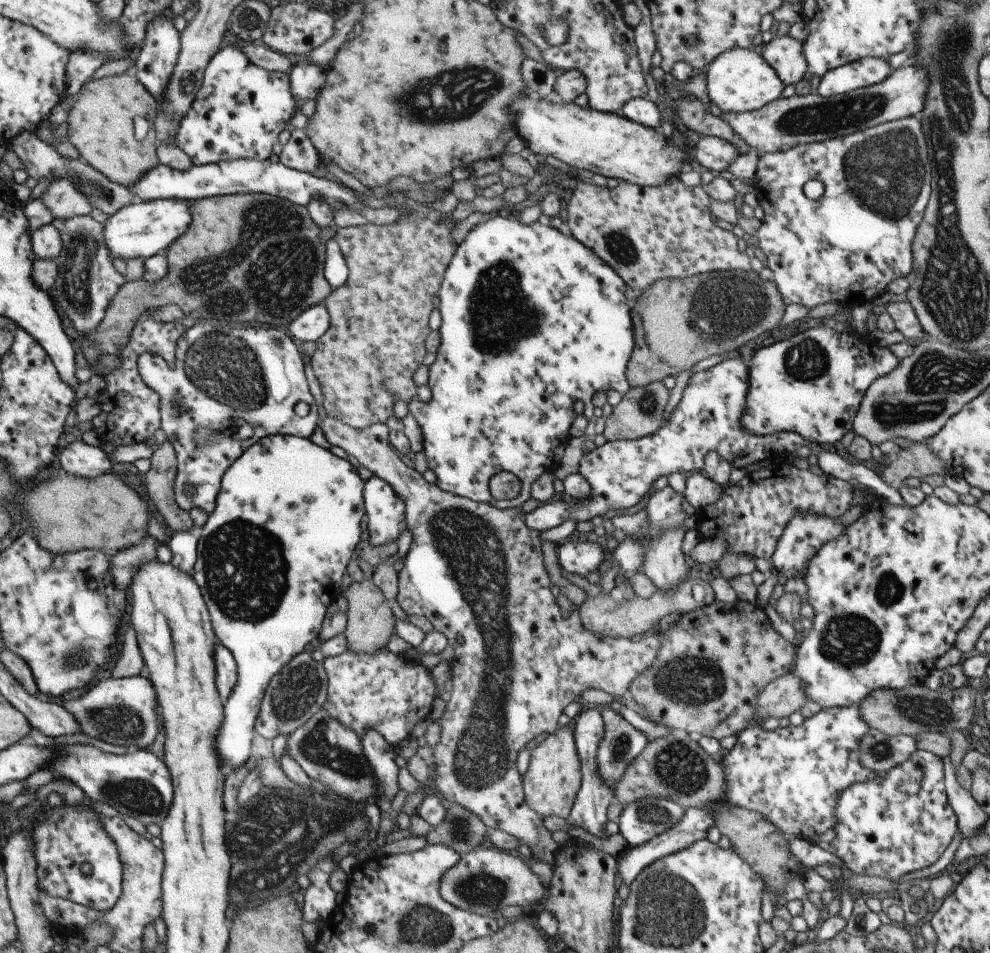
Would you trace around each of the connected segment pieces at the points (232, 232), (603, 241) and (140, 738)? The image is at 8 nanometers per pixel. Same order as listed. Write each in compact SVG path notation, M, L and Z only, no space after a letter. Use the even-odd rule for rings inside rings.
M236 193L191 202L191 217L188 230L165 251L168 265L165 281L150 283L143 278L125 281L105 310L102 322L83 336L87 341L81 346L82 352L86 347L97 347L102 353L118 355L129 341L130 329L140 315L169 304L175 304L184 315L200 321L260 322L270 327L286 328L307 308L320 304L333 291L324 276L324 265L327 242L335 235L334 227L318 226L311 219L307 206L264 193Z
M672 177L663 185L659 185L658 187L641 187L640 185L620 181L614 189L586 182L584 183L584 180L580 180L575 189L573 189L570 202L568 202L567 211L569 217L566 226L568 226L567 230L570 235L572 235L578 242L581 242L584 246L592 249L592 252L596 253L596 256L599 256L606 264L609 264L628 287L636 288L636 290L640 290L640 292L645 291L660 279L685 279L693 277L694 275L706 274L707 272L714 271L750 271L750 252L740 251L738 249L738 237L736 237L732 231L727 231L716 225L714 220L712 220L709 203L710 198L708 193L701 185L698 185L697 187L686 187L678 177Z
M141 675L123 679L110 678L96 683L78 700L67 702L61 699L59 703L74 715L77 723L80 723L82 733L110 744L126 746L133 750L146 749L152 746L156 738L161 737L160 706L150 678Z

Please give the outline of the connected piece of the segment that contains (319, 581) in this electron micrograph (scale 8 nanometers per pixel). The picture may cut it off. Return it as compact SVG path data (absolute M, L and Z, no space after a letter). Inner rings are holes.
M292 435L265 436L264 440L258 440L254 446L249 446L225 471L220 483L214 510L208 515L208 520L198 531L197 561L193 566L191 577L200 587L204 602L208 607L212 628L218 640L234 657L237 664L237 683L232 694L224 701L224 718L220 730L217 732L217 755L226 772L235 771L235 768L243 767L250 758L251 741L255 729L262 698L268 683L276 676L283 666L286 666L297 654L304 652L308 644L316 644L321 633L323 620L328 607L342 594L342 578L347 570L348 563L353 558L354 551L362 540L360 522L365 514L363 499L363 484L365 481L357 471L357 464L338 451L324 449L310 439Z

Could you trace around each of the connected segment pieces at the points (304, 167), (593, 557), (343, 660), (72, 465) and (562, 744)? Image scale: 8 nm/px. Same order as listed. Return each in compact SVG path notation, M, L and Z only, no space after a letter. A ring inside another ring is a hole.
M295 129L279 154L279 162L297 171L312 173L320 166L319 155L305 130Z
M565 540L557 548L560 568L568 574L585 577L589 572L598 570L602 562L607 560L608 547L605 549L600 543L588 540Z
M386 648L373 653L346 650L341 655L326 657L323 665L328 679L323 709L359 736L372 729L395 747L410 736L417 722L429 721L436 687L430 672L419 662L407 663L404 657Z
M83 441L69 444L58 451L57 464L65 473L84 479L93 479L114 470L104 449Z
M559 727L549 734L542 743L531 750L529 767L523 774L523 789L526 804L541 817L560 817L566 819L571 815L582 782L581 762L575 745L575 736L570 727Z

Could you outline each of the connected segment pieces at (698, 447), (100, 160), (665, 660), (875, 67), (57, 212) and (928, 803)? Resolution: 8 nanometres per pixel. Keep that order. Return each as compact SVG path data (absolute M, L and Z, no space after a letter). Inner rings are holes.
M726 359L721 363L692 375L684 390L680 403L670 416L668 422L651 435L639 439L620 439L617 441L606 441L600 447L596 447L590 453L584 453L579 462L578 473L580 473L591 486L591 496L583 499L583 504L569 506L566 502L550 502L532 510L523 512L526 526L529 529L541 532L554 526L562 524L565 520L574 519L576 522L591 520L594 516L606 514L610 508L632 508L636 506L646 494L650 494L650 489L660 476L668 476L672 473L682 473L689 475L703 470L706 455L709 452L717 452L724 460L727 460L734 468L746 468L756 462L764 462L772 456L782 456L782 454L792 454L806 445L806 440L797 432L780 431L774 435L759 437L749 433L741 424L741 416L745 411L748 387L750 387L750 368L742 360Z
M135 74L108 76L94 82L88 80L76 96L76 102L62 132L66 135L66 140L70 140L76 147L84 162L99 170L109 181L125 187L133 187L149 170L160 165L157 157L159 140L155 132L157 104L152 93L148 92Z
M715 600L708 606L681 615L677 623L667 629L666 632L658 633L658 636L661 638L661 649L657 657L653 660L653 663L639 677L634 679L634 682L632 682L629 688L630 694L632 694L634 702L643 706L643 711L640 713L642 716L655 720L657 723L664 723L666 726L669 726L671 730L684 731L694 737L706 735L722 741L722 738L726 738L726 736L739 735L745 728L750 727L755 722L757 698L762 690L764 690L764 687L768 686L769 682L790 672L795 664L795 645L791 642L787 642L779 632L773 629L766 611L762 607L759 607L756 602L751 603L736 600L731 603L723 603Z
M866 57L838 68L829 70L821 76L817 93L825 98L843 95L864 87L869 87L886 80L894 70L886 59Z
M58 177L40 197L55 218L69 219L85 215L93 208L92 201L68 177Z
M918 749L912 756L908 757L906 762L896 765L891 768L884 775L878 775L876 777L869 778L867 781L860 782L849 786L844 789L844 792L839 794L837 799L837 807L835 810L837 823L835 826L835 839L830 843L834 846L835 854L844 860L844 864L855 872L855 874L866 876L880 876L880 878L887 878L888 880L897 881L900 876L904 874L912 874L916 870L922 870L932 866L940 855L948 848L948 844L952 842L954 834L958 832L957 818L952 806L948 802L948 797L945 791L945 766L943 760L938 755L932 754L930 751Z

